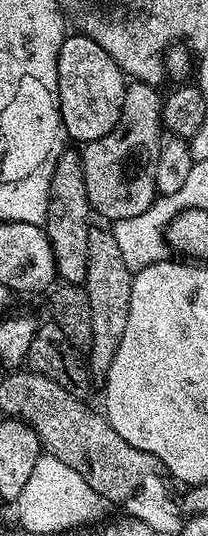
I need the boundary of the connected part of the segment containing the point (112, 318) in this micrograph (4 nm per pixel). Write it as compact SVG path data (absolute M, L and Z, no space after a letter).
M89 229L88 271L82 284L90 302L92 343L86 350L86 362L93 375L107 375L110 364L122 344L122 332L126 332L126 316L130 316L130 288L132 287L133 267L122 260L118 240L114 240L111 229Z

